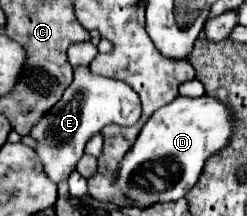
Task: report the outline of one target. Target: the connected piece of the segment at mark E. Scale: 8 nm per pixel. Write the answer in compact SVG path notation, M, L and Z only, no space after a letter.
M75 66L73 70L73 82L65 90L63 98L35 124L35 130L31 130L31 136L39 142L35 148L47 176L53 182L59 182L63 178L69 178L75 164L83 156L85 144L107 124L119 124L119 126L133 126L141 116L141 104L139 96L129 88L129 84L121 80L113 80L101 74L91 72L89 66Z

